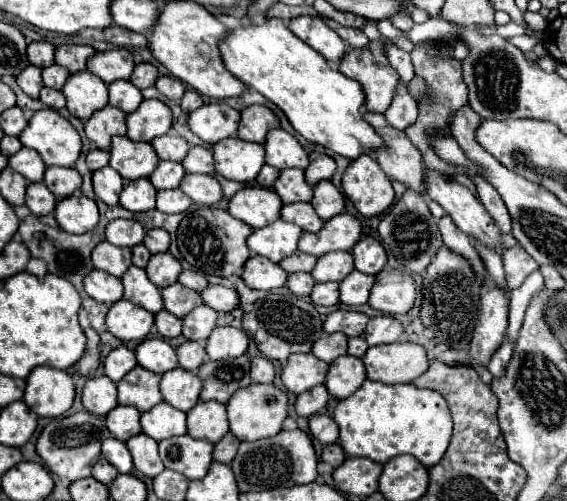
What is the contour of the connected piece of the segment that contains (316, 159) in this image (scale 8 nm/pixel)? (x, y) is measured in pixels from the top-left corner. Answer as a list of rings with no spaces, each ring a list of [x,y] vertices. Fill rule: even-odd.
[[[311,152],[309,154],[309,168],[305,170],[305,178],[311,186],[315,186],[321,180],[331,180],[335,174],[335,160],[327,154],[319,154],[319,152]]]

